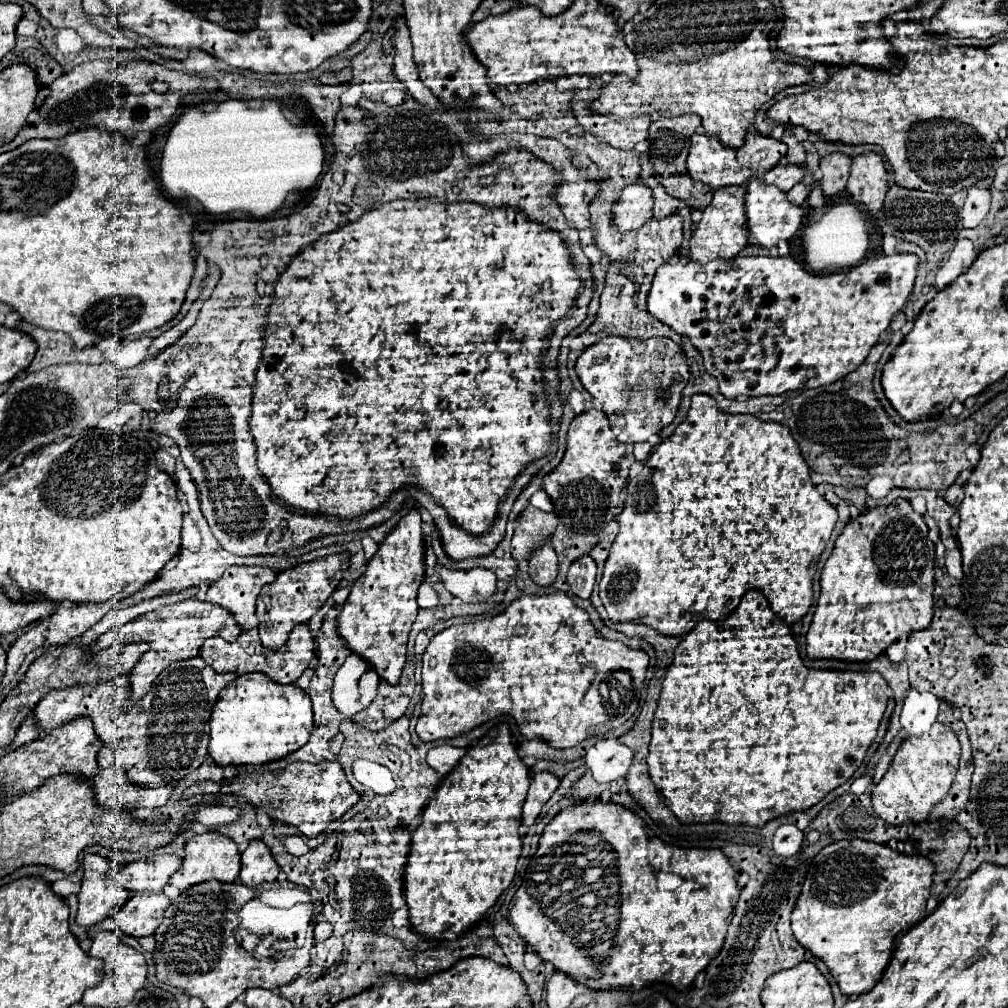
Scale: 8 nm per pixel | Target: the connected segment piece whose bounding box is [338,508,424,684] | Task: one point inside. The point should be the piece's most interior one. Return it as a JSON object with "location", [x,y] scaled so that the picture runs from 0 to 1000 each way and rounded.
{"location":[373,614]}

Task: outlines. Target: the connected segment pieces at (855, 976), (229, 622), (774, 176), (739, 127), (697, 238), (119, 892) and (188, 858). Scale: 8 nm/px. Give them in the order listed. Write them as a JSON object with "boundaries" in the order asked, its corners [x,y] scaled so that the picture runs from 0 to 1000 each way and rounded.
{"boundaries":[[[[859,833],[821,837],[806,853],[786,903],[788,931],[821,958],[835,986],[857,986],[873,972],[887,931],[919,909],[925,867],[921,851],[893,847],[879,837]]],[[[187,593],[187,595],[175,597],[175,599],[159,601],[157,605],[147,607],[147,609],[141,609],[141,611],[129,615],[123,621],[111,623],[109,627],[101,629],[89,641],[89,645],[93,649],[93,647],[103,645],[103,643],[109,643],[113,639],[127,639],[127,637],[147,637],[149,639],[149,645],[143,647],[141,653],[137,655],[137,659],[131,663],[131,675],[129,675],[131,694],[129,696],[123,696],[123,702],[129,702],[131,698],[135,698],[135,694],[139,694],[151,683],[151,679],[157,673],[157,669],[169,657],[194,651],[196,645],[198,645],[200,635],[204,635],[208,631],[220,631],[224,637],[230,637],[230,635],[234,635],[238,631],[238,627],[240,627],[240,623],[234,619],[232,611],[226,605],[218,603],[216,599],[206,599],[204,595]]],[[[772,163],[766,169],[762,169],[762,171],[756,173],[756,179],[760,183],[766,183],[766,185],[774,187],[776,190],[782,190],[796,177],[798,177],[798,169],[794,165],[788,165],[788,163],[780,163],[780,165]]],[[[753,22],[726,50],[700,56],[692,62],[659,63],[635,58],[633,75],[623,77],[619,73],[609,73],[607,79],[597,87],[595,97],[585,101],[585,109],[609,119],[647,111],[657,115],[690,111],[696,117],[696,125],[702,135],[714,137],[718,145],[732,147],[738,143],[738,135],[748,121],[748,111],[758,101],[762,101],[776,87],[806,79],[798,65],[782,63],[766,56],[762,39],[767,30],[767,23]]],[[[720,185],[708,190],[706,200],[696,210],[696,218],[690,222],[690,228],[685,234],[685,258],[702,262],[706,258],[724,258],[728,256],[740,242],[742,230],[738,220],[738,192],[740,185]]],[[[97,847],[83,849],[83,871],[77,885],[77,907],[75,915],[79,919],[91,919],[107,909],[109,903],[119,901],[129,885],[119,881],[115,873],[107,867],[109,857]]],[[[214,823],[194,827],[192,831],[188,831],[185,835],[183,843],[185,843],[183,857],[181,857],[179,865],[173,865],[169,871],[169,877],[179,883],[185,883],[190,877],[198,877],[198,875],[210,873],[210,871],[218,873],[218,875],[232,875],[238,865],[238,843],[236,843],[234,835]]]]}

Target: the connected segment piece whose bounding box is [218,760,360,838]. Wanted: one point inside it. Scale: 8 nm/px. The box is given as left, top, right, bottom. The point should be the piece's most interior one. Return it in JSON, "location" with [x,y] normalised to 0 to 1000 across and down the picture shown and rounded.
{"location":[306,790]}

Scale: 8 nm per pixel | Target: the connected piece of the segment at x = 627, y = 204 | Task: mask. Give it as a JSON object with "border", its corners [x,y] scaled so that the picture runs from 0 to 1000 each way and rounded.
{"border":[[[623,183],[615,190],[615,196],[607,200],[607,224],[615,228],[629,228],[635,226],[643,216],[647,216],[647,190],[639,183]]]}

